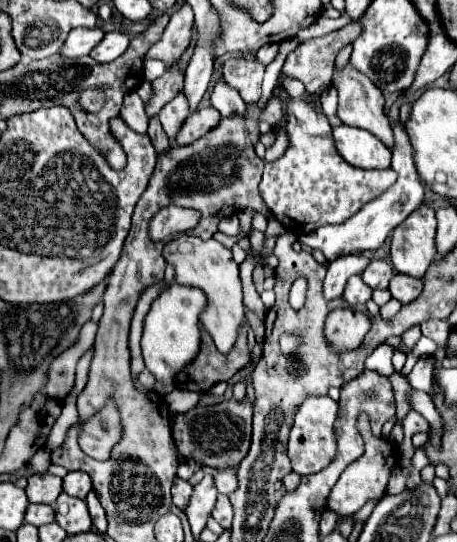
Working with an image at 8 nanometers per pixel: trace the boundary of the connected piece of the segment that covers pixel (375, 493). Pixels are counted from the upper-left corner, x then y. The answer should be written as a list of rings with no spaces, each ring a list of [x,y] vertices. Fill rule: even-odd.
[[[362,415],[360,421],[358,421],[358,429],[362,431],[364,435],[364,441],[366,441],[366,451],[360,459],[356,459],[354,463],[350,463],[344,473],[340,475],[338,483],[332,487],[328,499],[326,499],[326,507],[334,513],[338,513],[340,517],[348,517],[352,513],[356,513],[360,507],[364,507],[368,501],[372,499],[380,499],[382,495],[386,495],[386,485],[388,485],[388,475],[390,475],[390,469],[394,463],[398,463],[398,447],[394,447],[392,443],[384,441],[384,439],[376,439],[370,435],[370,429],[368,429],[368,417]]]

